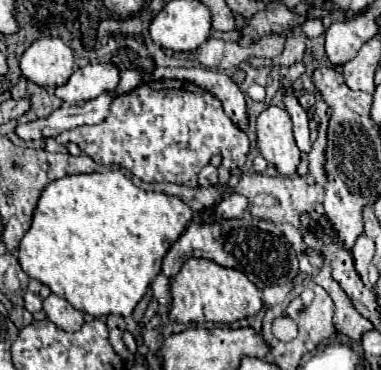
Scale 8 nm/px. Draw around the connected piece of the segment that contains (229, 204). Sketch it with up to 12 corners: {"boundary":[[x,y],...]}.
{"boundary":[[241,194],[223,198],[217,214],[223,218],[241,218],[249,200]]}

